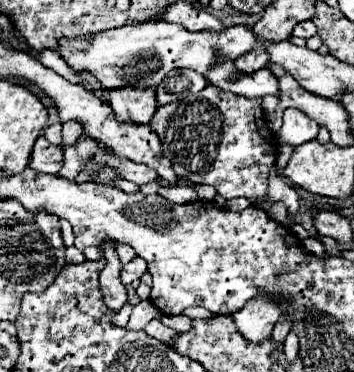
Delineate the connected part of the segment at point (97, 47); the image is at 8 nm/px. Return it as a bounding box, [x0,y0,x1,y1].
[58,21,256,89]

